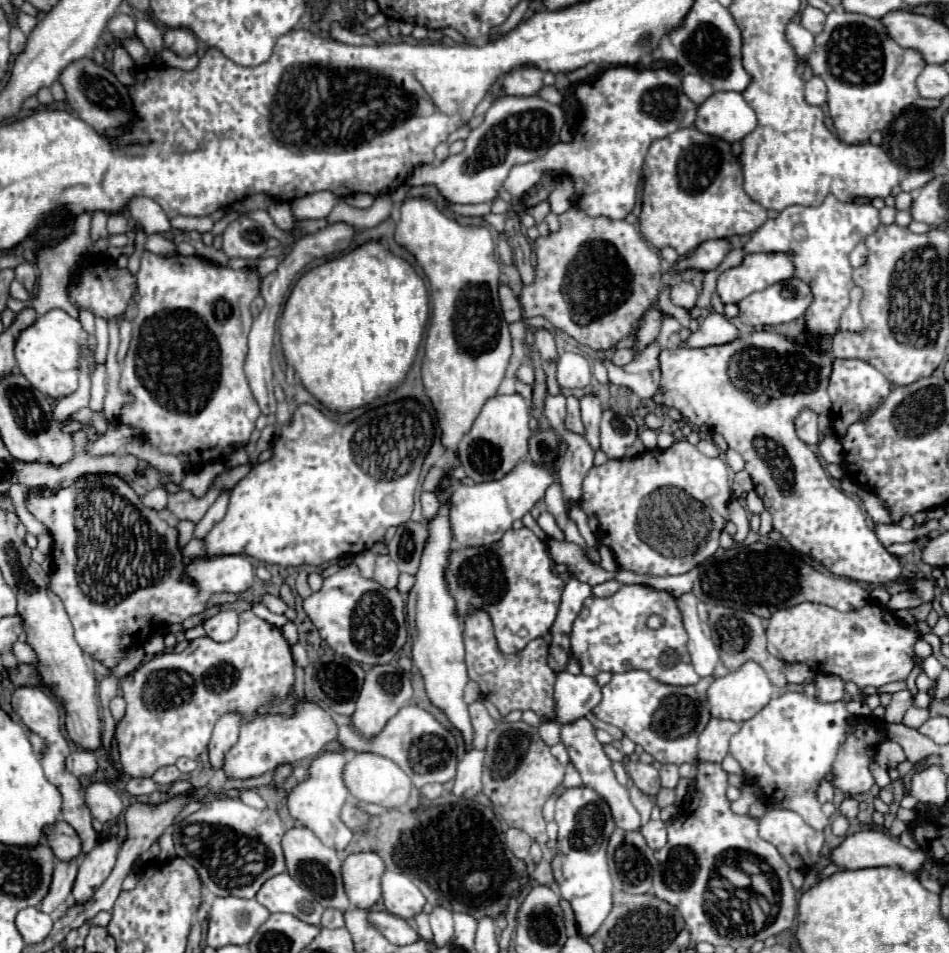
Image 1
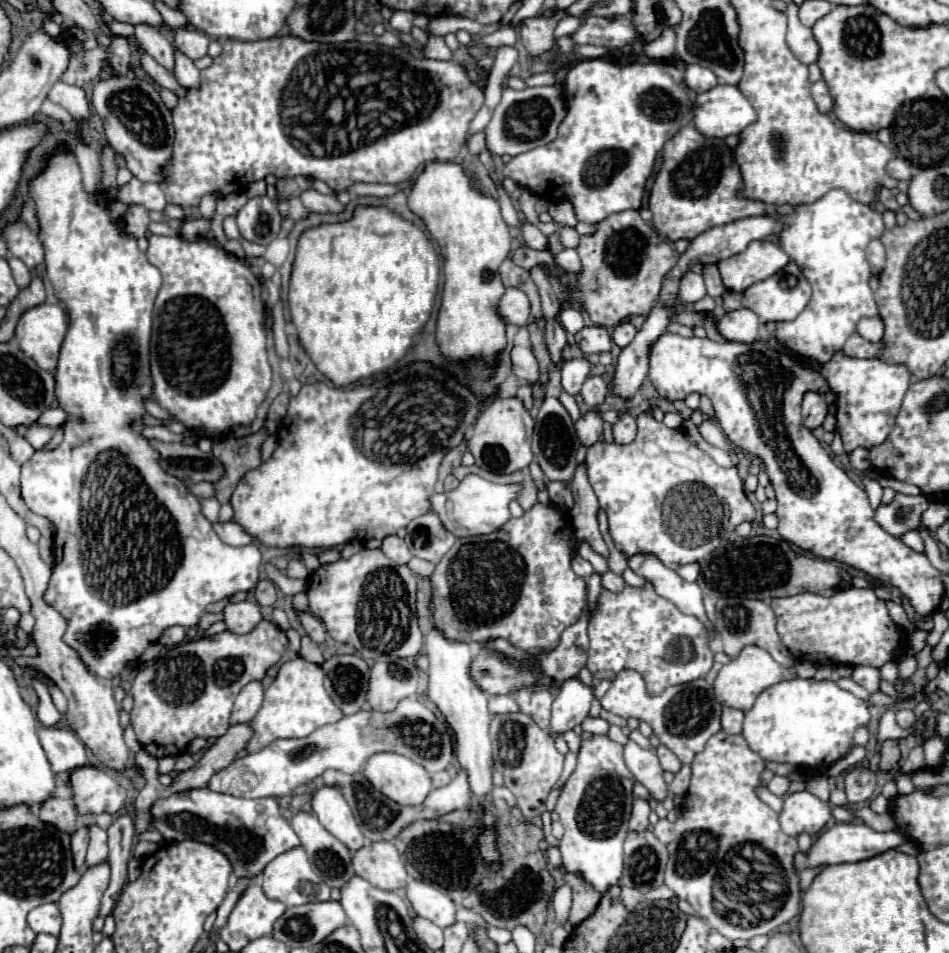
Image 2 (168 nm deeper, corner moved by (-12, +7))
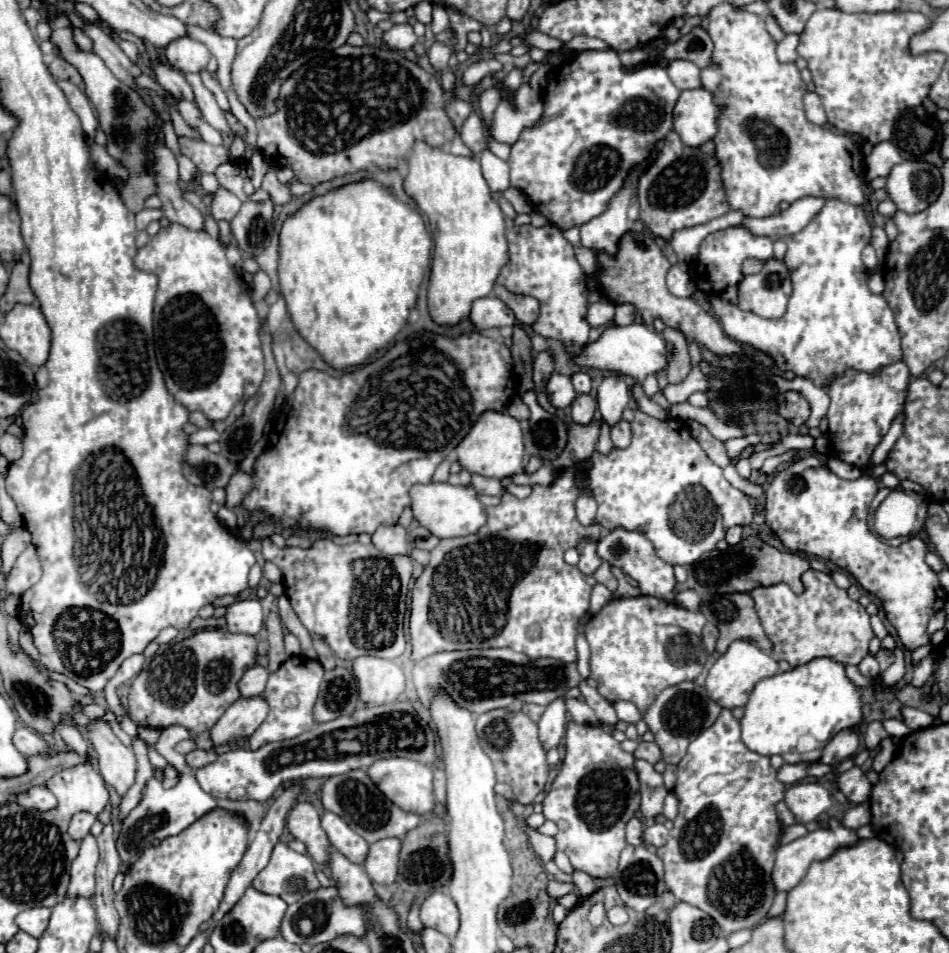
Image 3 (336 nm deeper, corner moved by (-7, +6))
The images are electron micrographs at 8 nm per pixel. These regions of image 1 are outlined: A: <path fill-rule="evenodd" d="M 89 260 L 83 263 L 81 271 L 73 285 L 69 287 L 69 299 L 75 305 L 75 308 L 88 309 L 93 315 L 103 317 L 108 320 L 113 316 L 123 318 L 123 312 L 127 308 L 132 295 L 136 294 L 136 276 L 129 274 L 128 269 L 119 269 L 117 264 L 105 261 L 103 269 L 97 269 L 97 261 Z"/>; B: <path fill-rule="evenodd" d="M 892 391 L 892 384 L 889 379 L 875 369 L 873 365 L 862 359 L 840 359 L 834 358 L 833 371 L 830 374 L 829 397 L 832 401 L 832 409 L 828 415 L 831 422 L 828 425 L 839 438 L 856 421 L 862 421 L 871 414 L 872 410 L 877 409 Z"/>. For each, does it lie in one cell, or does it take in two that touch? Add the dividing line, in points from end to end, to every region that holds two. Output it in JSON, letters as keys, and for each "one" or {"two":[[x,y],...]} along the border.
{"A":"one","B":"one"}

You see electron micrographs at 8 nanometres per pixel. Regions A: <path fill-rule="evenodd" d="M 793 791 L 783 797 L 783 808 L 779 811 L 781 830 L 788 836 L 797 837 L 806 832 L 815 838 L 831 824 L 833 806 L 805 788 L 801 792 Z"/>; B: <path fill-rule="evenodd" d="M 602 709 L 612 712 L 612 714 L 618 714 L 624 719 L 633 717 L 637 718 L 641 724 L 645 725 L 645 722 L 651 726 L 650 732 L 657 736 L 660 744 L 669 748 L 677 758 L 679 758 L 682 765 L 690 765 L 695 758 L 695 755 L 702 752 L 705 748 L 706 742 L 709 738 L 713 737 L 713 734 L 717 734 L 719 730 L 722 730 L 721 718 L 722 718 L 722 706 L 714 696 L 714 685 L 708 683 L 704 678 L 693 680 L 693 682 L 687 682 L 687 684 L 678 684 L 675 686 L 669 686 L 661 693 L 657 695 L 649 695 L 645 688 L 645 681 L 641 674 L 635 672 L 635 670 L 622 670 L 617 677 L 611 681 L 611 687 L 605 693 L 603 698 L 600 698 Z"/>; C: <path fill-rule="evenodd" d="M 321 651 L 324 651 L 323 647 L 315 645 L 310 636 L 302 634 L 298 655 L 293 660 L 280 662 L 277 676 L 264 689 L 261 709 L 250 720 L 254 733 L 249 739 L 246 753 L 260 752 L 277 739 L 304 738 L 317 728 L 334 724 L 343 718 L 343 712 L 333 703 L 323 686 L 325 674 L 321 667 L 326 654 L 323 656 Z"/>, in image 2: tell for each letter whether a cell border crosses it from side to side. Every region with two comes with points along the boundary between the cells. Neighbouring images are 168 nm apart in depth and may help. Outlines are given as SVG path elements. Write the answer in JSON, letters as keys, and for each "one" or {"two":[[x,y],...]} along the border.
{"A":"one","B":"one","C":{"two":[[298,655],[310,661],[321,665]]}}

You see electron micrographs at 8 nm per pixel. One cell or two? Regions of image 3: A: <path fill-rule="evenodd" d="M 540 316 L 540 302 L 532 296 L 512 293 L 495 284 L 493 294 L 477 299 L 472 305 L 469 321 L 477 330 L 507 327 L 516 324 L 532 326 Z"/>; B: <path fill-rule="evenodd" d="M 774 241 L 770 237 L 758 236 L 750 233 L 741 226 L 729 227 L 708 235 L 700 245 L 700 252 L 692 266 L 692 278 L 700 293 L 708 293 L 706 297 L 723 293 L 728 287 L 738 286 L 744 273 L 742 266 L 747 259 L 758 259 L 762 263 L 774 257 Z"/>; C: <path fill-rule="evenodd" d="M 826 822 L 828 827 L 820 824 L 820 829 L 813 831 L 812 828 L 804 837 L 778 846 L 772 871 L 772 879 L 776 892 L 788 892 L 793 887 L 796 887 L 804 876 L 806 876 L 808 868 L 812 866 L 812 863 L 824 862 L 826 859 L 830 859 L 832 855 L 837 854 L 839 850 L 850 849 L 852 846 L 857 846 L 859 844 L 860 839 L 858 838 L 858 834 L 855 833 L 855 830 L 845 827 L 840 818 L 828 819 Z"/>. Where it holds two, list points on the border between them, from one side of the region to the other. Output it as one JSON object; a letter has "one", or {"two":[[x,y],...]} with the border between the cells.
{"A":{"two":[[492,294],[498,296],[511,309],[517,323]]},"B":"one","C":"one"}

